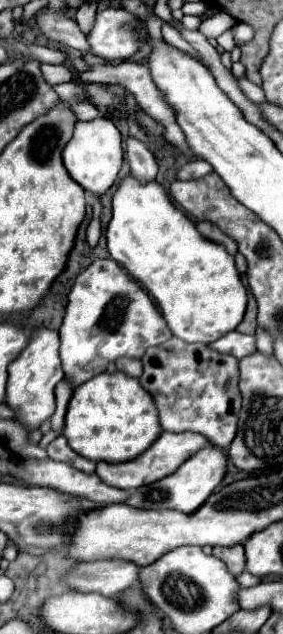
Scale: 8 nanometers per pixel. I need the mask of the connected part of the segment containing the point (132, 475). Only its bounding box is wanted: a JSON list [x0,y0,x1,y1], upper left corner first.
[96,432,210,488]

